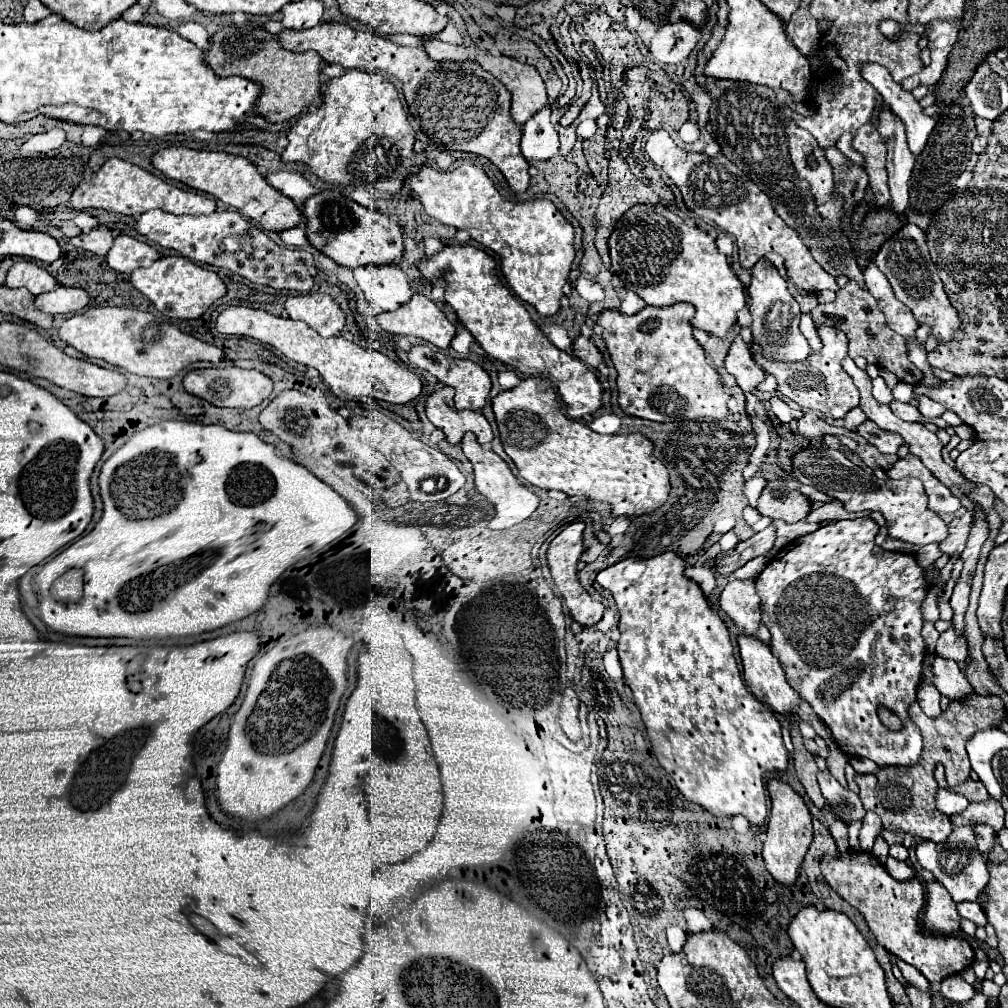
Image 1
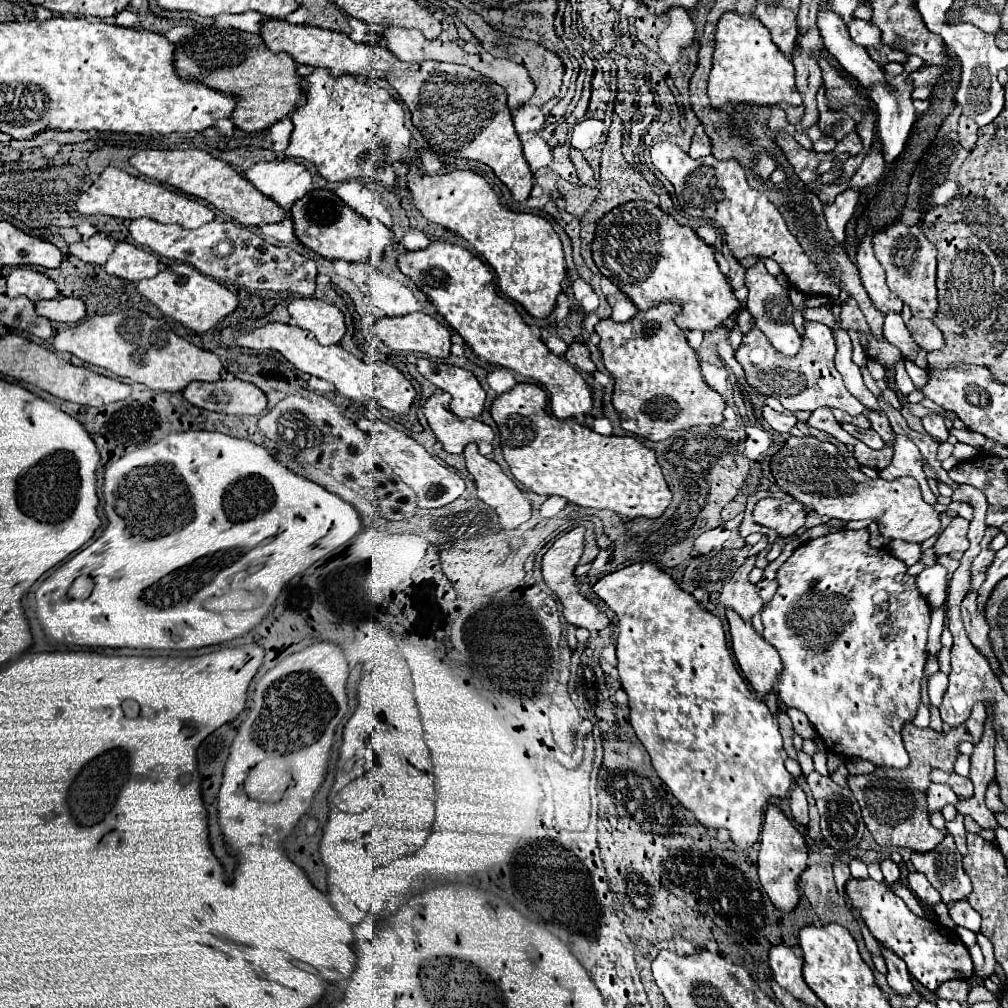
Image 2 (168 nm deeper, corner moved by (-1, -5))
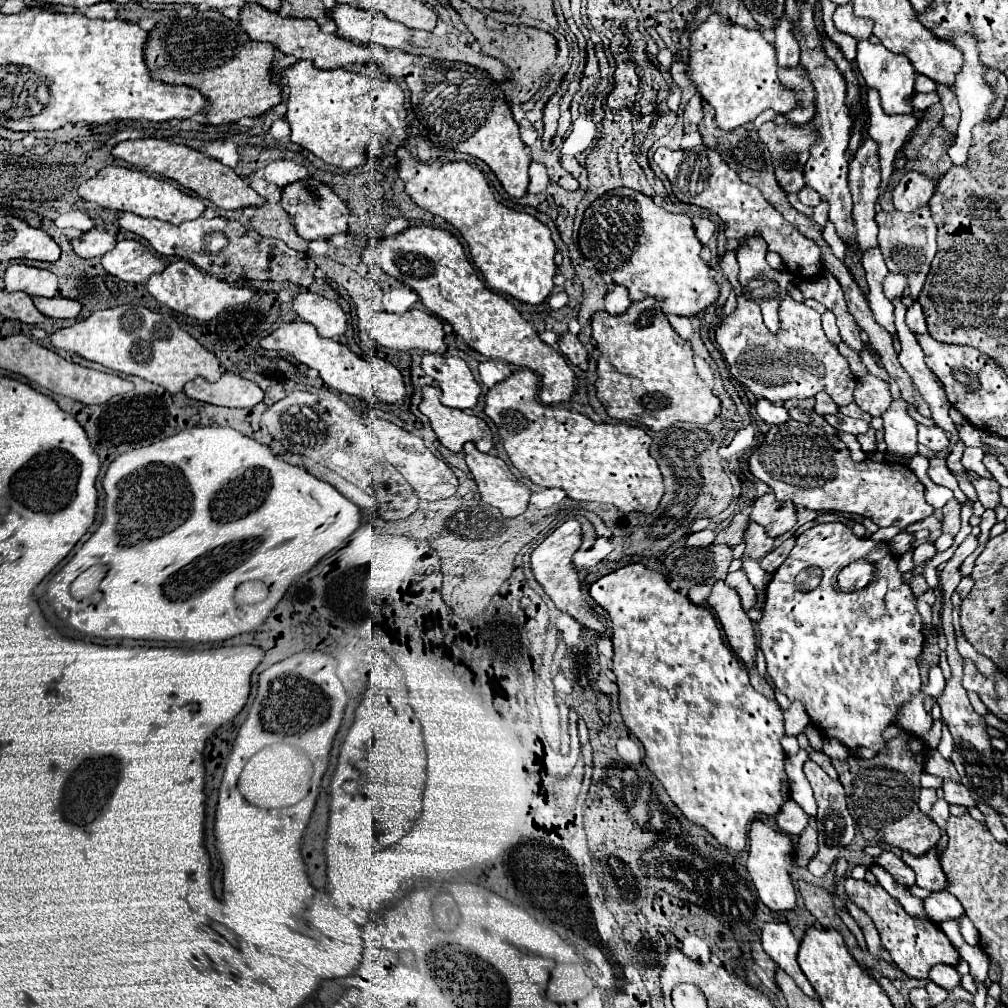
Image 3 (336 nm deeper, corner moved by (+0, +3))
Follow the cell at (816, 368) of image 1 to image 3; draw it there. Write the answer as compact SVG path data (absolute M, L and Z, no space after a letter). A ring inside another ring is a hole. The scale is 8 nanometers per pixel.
M786 294L780 300L778 316L780 330L778 334L772 334L762 322L760 306L744 296L738 296L736 310L722 318L716 328L716 342L732 378L744 384L756 398L766 398L770 402L812 398L818 392L826 392L838 406L850 404L856 380L846 358L826 338L820 314Z

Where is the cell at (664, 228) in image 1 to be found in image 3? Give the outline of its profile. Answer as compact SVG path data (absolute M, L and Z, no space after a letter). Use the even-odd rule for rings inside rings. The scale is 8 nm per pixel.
M622 186L610 190L586 208L584 220L578 230L578 244L582 254L596 266L596 270L608 274L614 284L620 284L628 290L632 302L652 296L662 304L664 314L694 316L704 308L708 308L720 294L718 284L710 276L708 264L700 258L702 244L694 234L692 220L686 214L666 212L662 206L656 206L652 198L632 188Z

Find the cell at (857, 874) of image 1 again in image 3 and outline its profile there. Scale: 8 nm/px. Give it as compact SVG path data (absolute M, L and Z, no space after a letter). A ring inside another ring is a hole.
M846 878L844 882L846 886L846 894L848 898L860 906L874 922L882 946L888 950L888 954L892 956L894 964L912 978L928 978L928 972L934 964L950 964L956 966L958 962L958 952L952 948L950 940L946 938L946 934L932 922L928 920L918 920L918 918L910 918L904 908L882 888L882 886L870 886L866 880L854 880L854 878Z

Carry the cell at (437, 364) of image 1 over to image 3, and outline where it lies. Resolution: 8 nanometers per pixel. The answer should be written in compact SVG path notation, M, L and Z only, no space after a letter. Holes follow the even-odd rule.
M424 354L422 368L432 376L442 390L442 404L450 408L474 408L480 396L480 386L474 380L468 364L458 356Z

